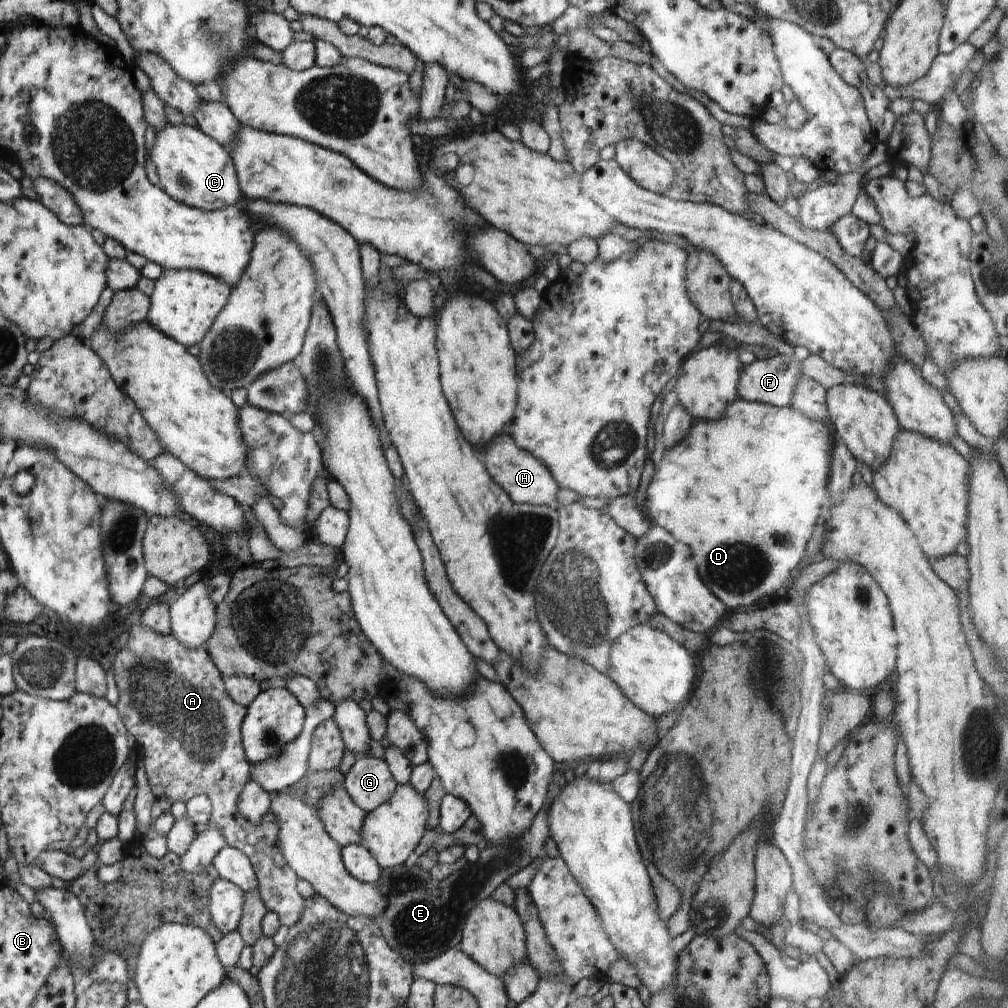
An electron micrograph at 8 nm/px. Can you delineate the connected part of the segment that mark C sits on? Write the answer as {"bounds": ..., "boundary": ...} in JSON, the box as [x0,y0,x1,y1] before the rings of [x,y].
{"bounds":[148,123,242,211],"boundary":[[[166,123],[157,130],[148,159],[154,162],[161,189],[179,203],[214,211],[238,202],[242,198],[234,161],[226,146],[201,131],[184,123]]]}

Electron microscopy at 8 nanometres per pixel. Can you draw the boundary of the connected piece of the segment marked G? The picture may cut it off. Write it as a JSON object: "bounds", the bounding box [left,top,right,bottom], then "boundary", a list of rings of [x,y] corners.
{"bounds":[343,754,397,813],"boundary":[[[366,754],[358,756],[343,782],[354,804],[365,813],[389,801],[397,785],[386,761]]]}

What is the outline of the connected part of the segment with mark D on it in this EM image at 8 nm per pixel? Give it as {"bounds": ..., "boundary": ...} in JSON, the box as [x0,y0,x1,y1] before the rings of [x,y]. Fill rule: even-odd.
{"bounds":[641,398,834,610],"boundary":[[[738,398],[725,408],[719,419],[713,421],[694,421],[688,432],[683,436],[683,439],[680,439],[672,448],[665,449],[662,460],[655,466],[654,476],[652,476],[652,480],[650,480],[646,489],[646,504],[641,509],[646,512],[650,525],[662,527],[670,531],[670,534],[674,538],[677,538],[690,547],[693,561],[696,563],[697,571],[702,582],[706,585],[706,588],[710,589],[710,592],[714,592],[714,596],[719,598],[725,604],[726,608],[732,608],[732,610],[734,608],[744,609],[750,606],[750,604],[756,604],[757,601],[766,595],[782,593],[788,586],[791,586],[791,580],[803,567],[808,540],[810,540],[810,536],[814,532],[816,520],[820,516],[822,502],[826,498],[828,456],[831,456],[831,452],[833,451],[833,441],[831,440],[833,434],[834,430],[830,426],[829,418],[824,421],[811,419],[790,406],[777,407],[768,403],[759,403]],[[782,456],[794,456],[796,460],[800,460],[800,466],[796,466],[800,470],[794,470],[796,474],[792,474],[792,468],[784,464],[788,458],[782,458]]]}

